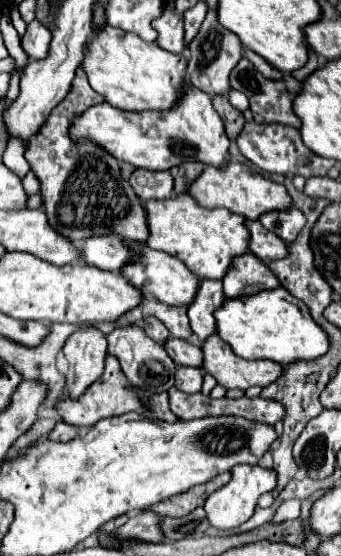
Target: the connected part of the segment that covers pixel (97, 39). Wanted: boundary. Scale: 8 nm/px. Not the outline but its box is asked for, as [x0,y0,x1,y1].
[82,24,186,110]

